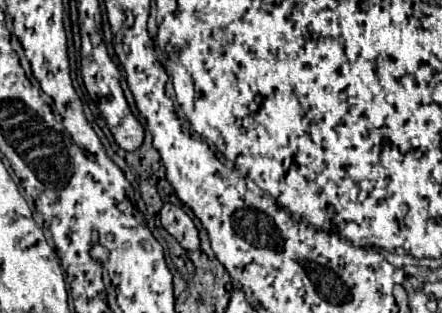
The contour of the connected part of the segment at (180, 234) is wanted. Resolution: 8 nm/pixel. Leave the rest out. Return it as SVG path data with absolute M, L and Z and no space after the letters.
M165 203L159 217L161 217L161 225L179 241L183 249L187 251L199 249L199 231L193 219L181 207L173 203Z

